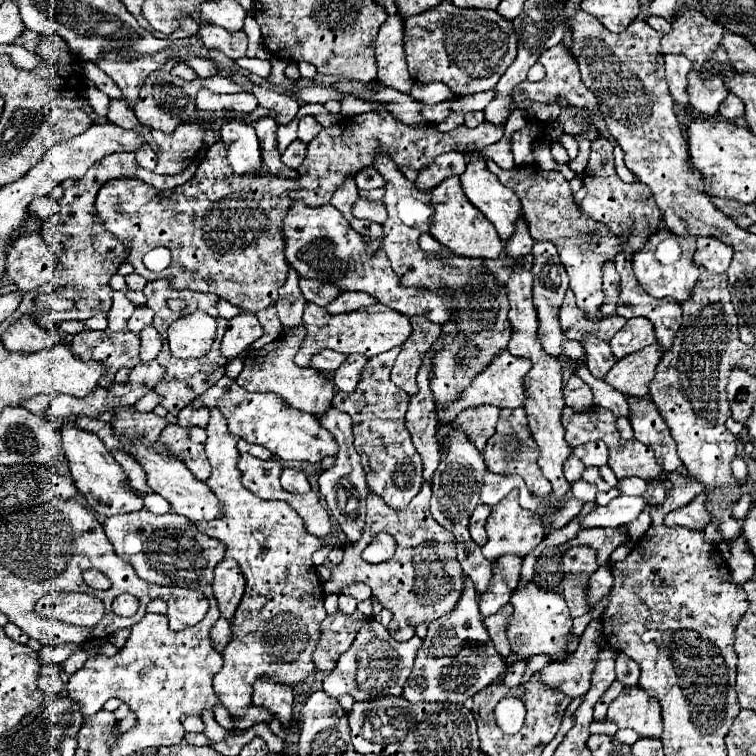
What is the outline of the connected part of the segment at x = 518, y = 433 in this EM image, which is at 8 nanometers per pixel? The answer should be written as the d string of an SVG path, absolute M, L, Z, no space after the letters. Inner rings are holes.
M502 409L500 411L496 433L488 439L486 449L484 449L484 463L494 473L520 475L526 487L538 497L548 497L552 493L552 485L548 483L548 479L538 467L538 447L530 435L526 413L522 409Z

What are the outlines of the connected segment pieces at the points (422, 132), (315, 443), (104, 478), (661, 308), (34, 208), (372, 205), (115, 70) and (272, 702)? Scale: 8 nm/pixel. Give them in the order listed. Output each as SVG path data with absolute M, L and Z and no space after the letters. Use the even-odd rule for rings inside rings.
M368 111L356 117L340 119L332 127L322 129L320 135L316 135L316 139L308 143L308 155L296 179L274 177L266 167L260 167L256 175L236 175L232 167L228 165L226 147L220 141L208 147L208 153L202 165L198 167L196 175L186 185L180 185L170 191L158 191L138 179L112 179L98 191L96 211L106 231L114 233L120 239L130 241L128 263L132 263L136 273L146 277L148 281L170 279L172 289L214 293L220 299L226 299L234 305L236 303L272 303L274 305L278 299L278 289L284 285L288 277L288 263L284 257L282 219L294 201L302 199L308 207L322 207L330 203L332 191L336 191L336 187L344 183L344 175L356 177L362 169L374 167L378 153L388 155L394 161L394 165L404 173L406 179L416 181L420 169L432 163L438 155L446 151L484 149L486 145L500 141L502 133L504 133L504 125L496 127L488 121L480 123L476 129L468 129L466 125L462 125L454 129L452 133L440 133L436 125L408 127L402 121L394 119L394 115L390 115L388 111ZM154 247L166 247L172 253L172 263L162 273L152 273L142 263L142 257Z
M226 375L214 387L210 387L204 395L194 399L194 407L208 407L208 409L218 407L222 415L226 415L230 431L234 435L246 439L248 443L266 447L278 459L284 459L284 461L316 463L328 455L338 453L336 439L318 423L316 415L288 407L274 393L250 393Z
M66 421L62 425L60 433L62 433L62 451L68 459L72 479L74 479L78 491L86 497L92 511L96 511L104 517L112 517L112 515L118 515L118 513L140 511L144 507L144 501L140 497L136 497L132 491L124 489L124 485L128 483L126 473L114 461L110 451L104 447L104 443L96 435L92 435L84 429L78 429L72 421Z
M650 297L650 299L642 301L640 305L636 305L636 311L654 323L658 345L668 349L672 345L672 339L674 339L680 323L682 323L680 305L670 299Z
M40 197L40 199L34 199L32 203L30 203L30 209L28 209L32 215L36 215L36 217L40 217L42 221L46 221L46 219L50 219L50 217L54 217L56 213L58 213L58 203L56 201L52 201L50 197Z
M358 199L354 203L354 211L360 219L370 219L376 223L384 223L386 221L386 205L382 201L366 201L366 199Z
M160 51L156 55L142 55L140 59L120 59L120 55L104 55L104 59L98 59L96 65L104 69L104 73L120 87L124 99L132 107L138 99L138 91L144 79L152 71L164 69L168 61L170 57L164 51Z
M258 679L252 691L252 703L256 707L268 709L276 715L276 719L288 727L290 725L290 717L292 717L292 689L284 687L272 679Z

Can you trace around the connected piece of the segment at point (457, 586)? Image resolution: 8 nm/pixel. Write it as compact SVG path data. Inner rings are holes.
M424 483L420 493L410 501L410 505L402 511L394 511L386 507L386 503L370 493L368 495L368 513L362 537L352 543L348 551L344 551L344 561L332 569L332 577L324 583L326 593L338 593L338 589L352 583L366 583L372 587L374 597L392 611L392 621L388 625L390 635L396 641L408 641L414 637L414 627L418 623L430 623L440 615L446 615L454 609L462 595L462 567L456 559L456 541L450 531L440 527L436 519L430 515L428 501L430 485ZM376 533L390 533L398 541L396 555L382 565L370 565L362 561L360 553L370 543Z

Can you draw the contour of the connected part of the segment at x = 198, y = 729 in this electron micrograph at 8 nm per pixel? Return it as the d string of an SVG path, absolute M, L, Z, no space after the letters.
M184 715L184 719L180 719L180 721L184 725L184 731L188 731L188 733L202 733L202 729L204 729L202 719L196 715Z

